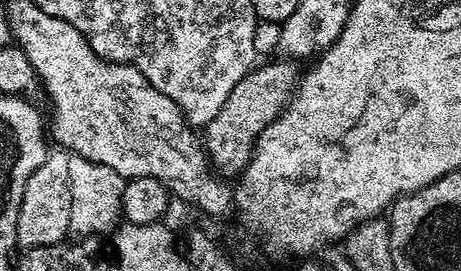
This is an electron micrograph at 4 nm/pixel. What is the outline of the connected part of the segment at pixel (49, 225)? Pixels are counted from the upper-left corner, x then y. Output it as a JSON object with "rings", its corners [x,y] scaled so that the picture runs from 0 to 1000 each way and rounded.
{"rings":[[[132,546],[113,550],[87,620],[80,620],[56,672],[46,768],[39,775],[35,878],[35,897],[48,919],[121,908],[148,875],[154,797],[150,579],[152,572]]]}

